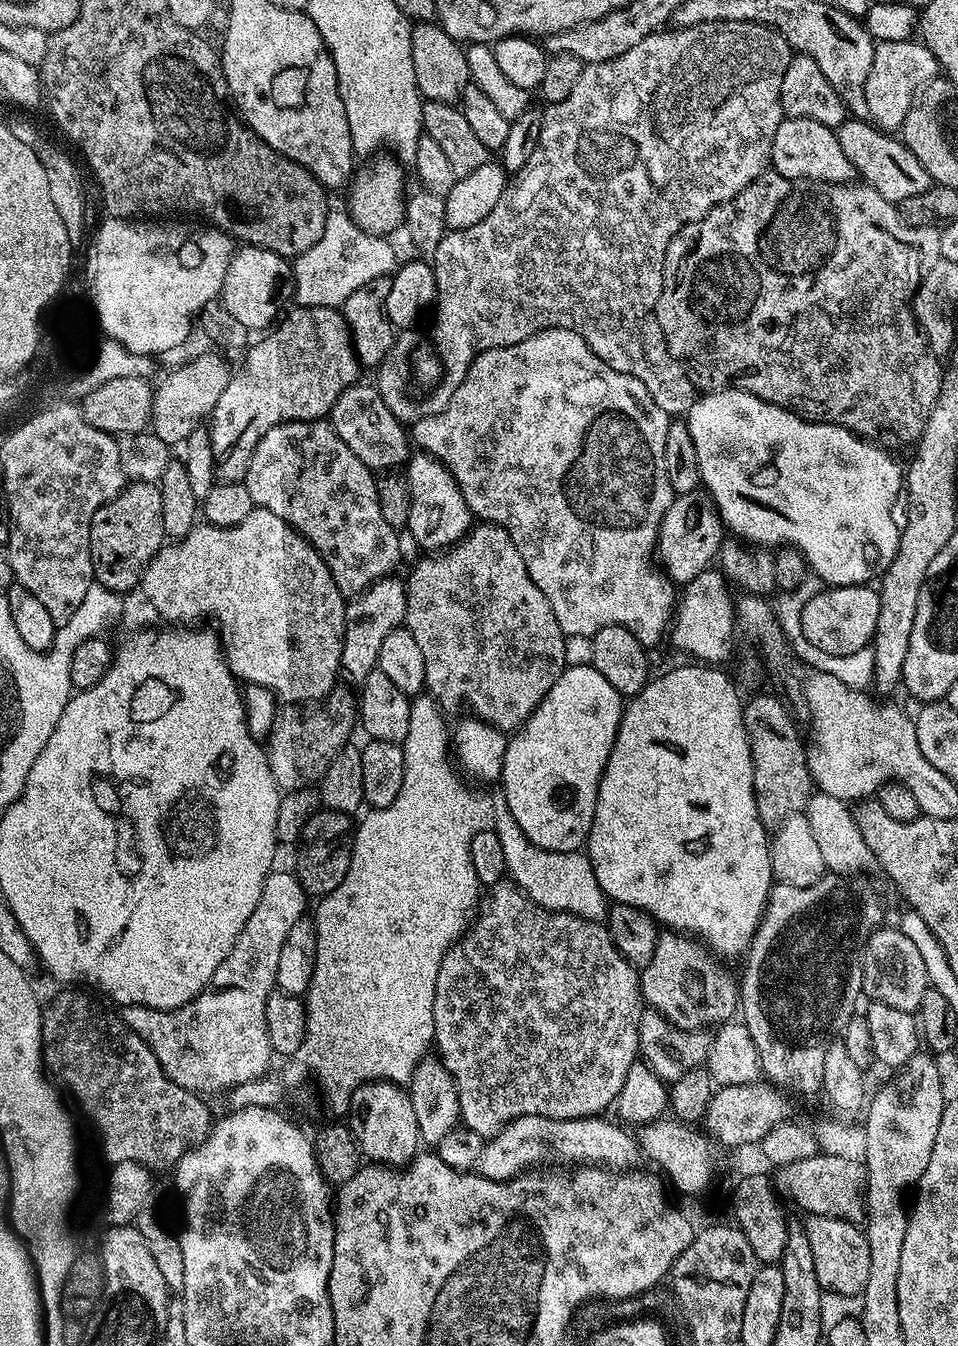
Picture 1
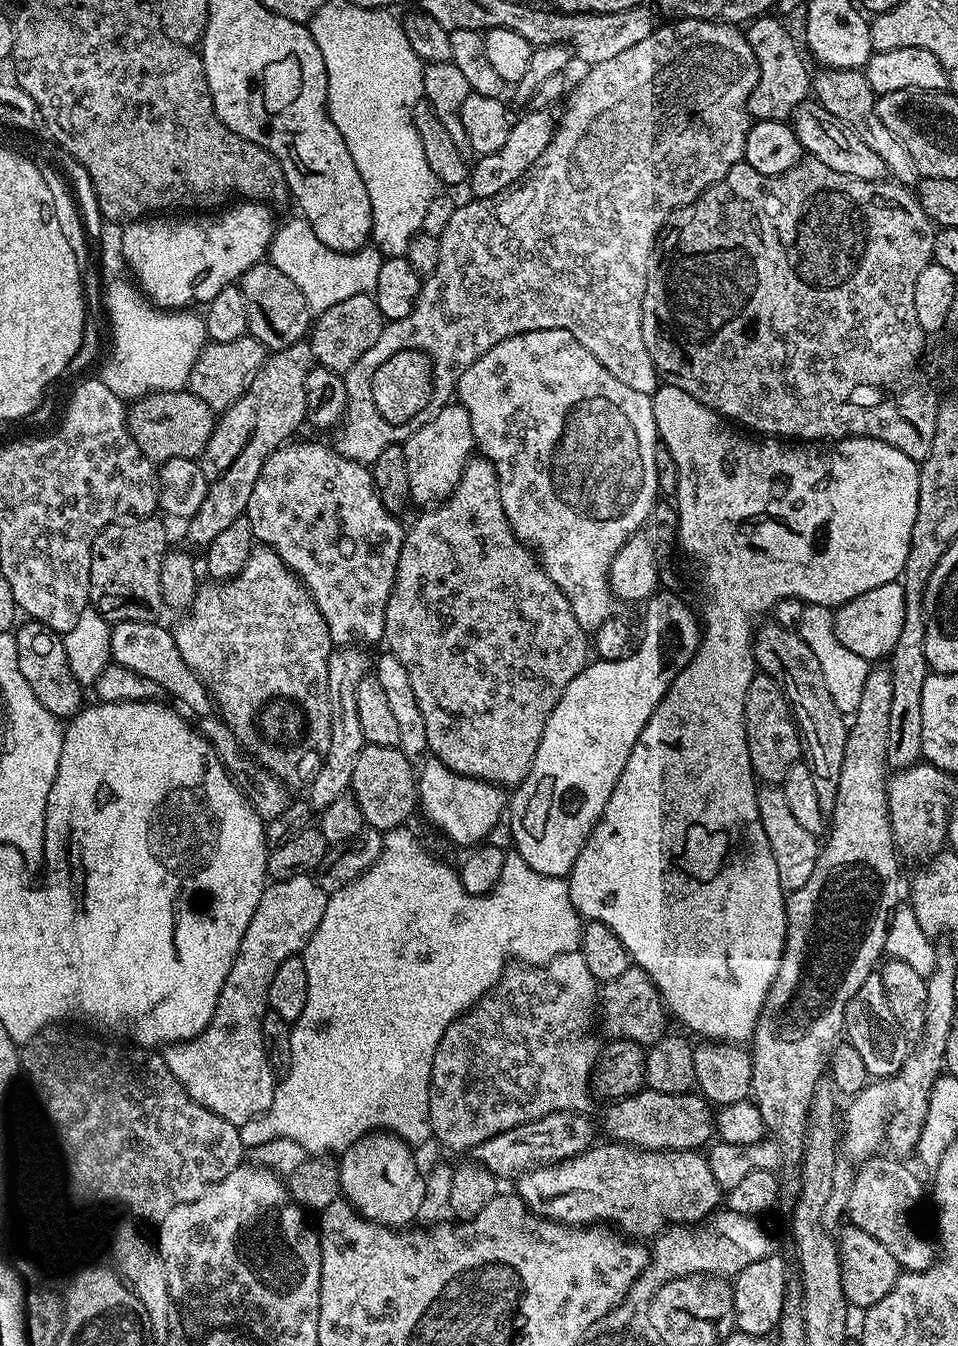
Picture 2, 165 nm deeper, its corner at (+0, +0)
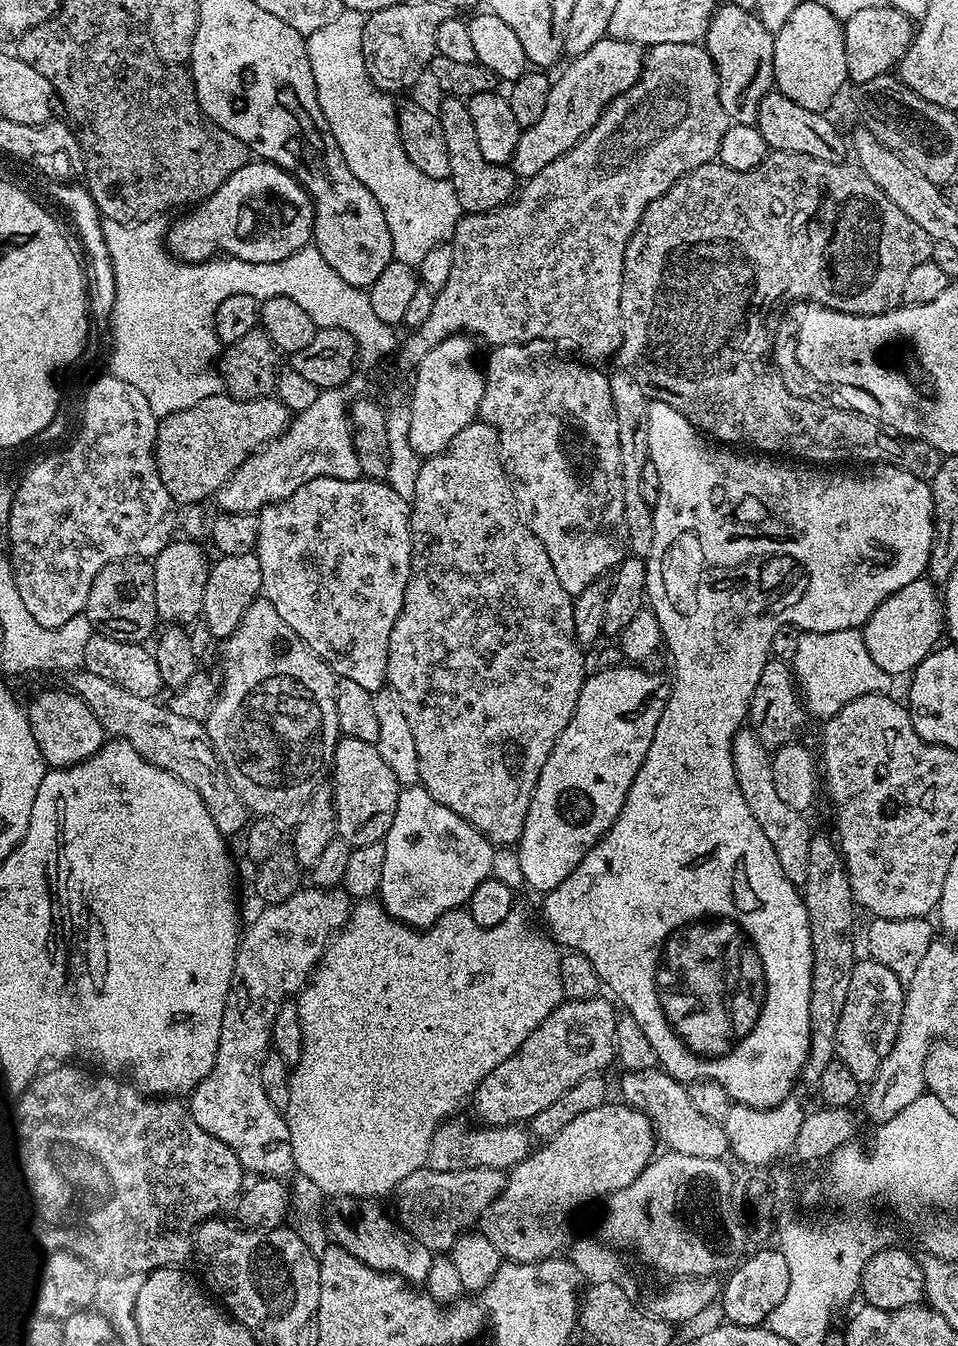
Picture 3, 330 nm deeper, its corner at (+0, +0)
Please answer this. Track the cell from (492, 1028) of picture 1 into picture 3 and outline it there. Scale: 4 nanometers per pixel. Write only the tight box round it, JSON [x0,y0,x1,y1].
[427,1118,534,1172]

